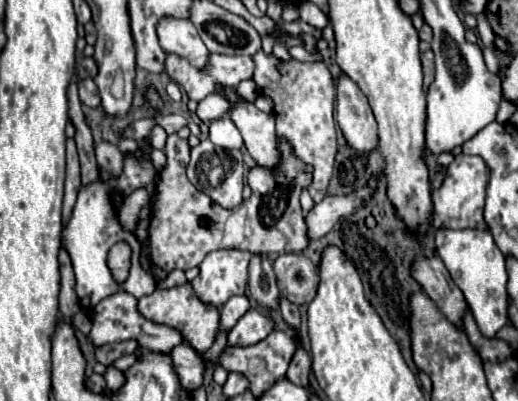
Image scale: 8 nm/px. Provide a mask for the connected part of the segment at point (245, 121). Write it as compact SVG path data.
M224 89L226 99L232 101L230 119L238 127L244 137L244 145L256 165L266 167L270 171L276 169L282 161L282 153L278 151L278 135L274 129L274 117L256 109L254 103L236 101L236 91Z

